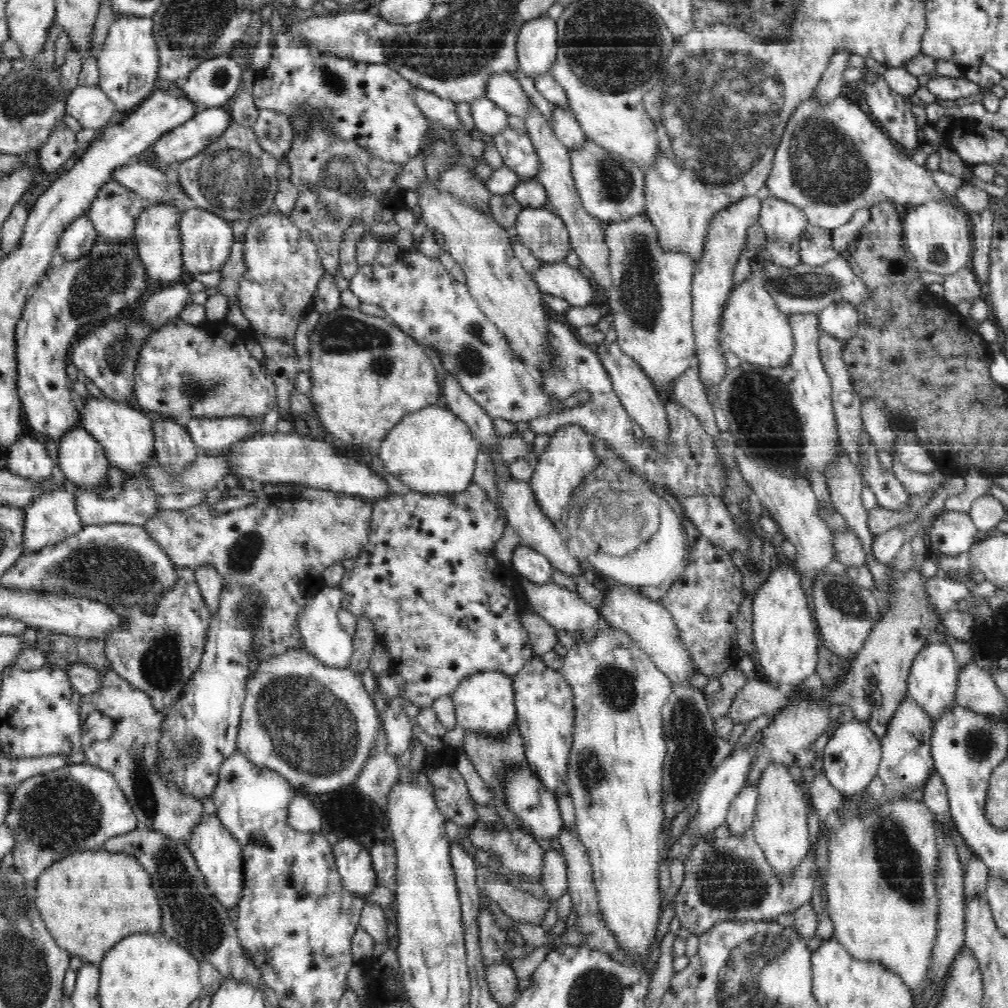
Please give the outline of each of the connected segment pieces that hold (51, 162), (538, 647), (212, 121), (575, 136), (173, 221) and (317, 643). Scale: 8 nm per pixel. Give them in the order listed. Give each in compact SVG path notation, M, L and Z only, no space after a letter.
M56 126L48 138L48 142L39 150L38 167L46 176L60 174L60 168L72 157L76 157L82 151L83 145L77 140L67 126Z
M526 612L520 623L528 633L528 643L531 644L531 652L535 657L552 651L556 644L559 642L557 629L544 621L542 617L534 612Z
M206 107L195 119L155 143L154 154L168 165L193 159L225 135L232 124L234 119L227 107Z
M557 107L552 115L552 124L555 136L567 149L579 149L586 144L588 139L569 109Z
M165 201L149 202L138 215L133 236L137 241L138 256L146 267L147 275L154 282L173 286L182 282L185 261L182 260L181 233L179 232L178 209L173 203Z
M324 585L310 600L310 604L306 604L302 608L302 612L299 612L296 626L299 630L298 636L302 640L303 648L307 654L325 665L346 669L352 659L352 654L354 654L354 648L353 638L344 631L344 627L340 625L338 620L342 598L343 595L338 586L330 588L330 586Z

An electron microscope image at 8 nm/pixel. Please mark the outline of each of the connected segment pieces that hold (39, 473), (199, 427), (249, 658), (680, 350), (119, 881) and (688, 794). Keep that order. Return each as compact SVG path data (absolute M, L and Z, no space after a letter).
M36 436L36 440L26 438L9 445L7 469L14 475L33 481L43 481L52 474L54 462L46 453L46 448Z
M226 416L221 419L192 419L184 427L198 450L226 455L232 444L259 433L263 418Z
M233 585L223 588L210 620L200 666L184 687L182 696L165 711L160 775L199 801L214 792L222 761L238 751L237 732L245 688L251 677L250 664L254 664L253 640L260 630L265 604L257 590Z
M645 213L625 221L610 222L604 233L604 243L608 252L608 271L611 284L607 288L608 304L614 317L614 330L618 346L624 354L638 364L658 394L666 394L675 386L678 378L692 366L696 352L692 320L692 295L696 261L684 250L666 250L661 245L658 232Z
M78 851L58 863L52 864L34 882L33 899L42 921L58 946L82 962L98 964L106 953L125 936L134 933L162 932L162 913L154 889L148 882L150 876L133 857L108 851Z
M674 684L672 694L666 700L664 713L666 725L663 736L667 753L663 764L663 799L665 820L673 820L684 810L693 807L698 800L698 792L708 782L716 767L732 752L733 744L716 734L716 720L708 712L708 704L703 691L690 685Z

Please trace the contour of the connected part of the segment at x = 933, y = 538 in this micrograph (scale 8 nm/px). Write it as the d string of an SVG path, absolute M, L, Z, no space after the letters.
M962 511L940 512L926 533L928 550L950 556L969 551L982 536L970 513Z

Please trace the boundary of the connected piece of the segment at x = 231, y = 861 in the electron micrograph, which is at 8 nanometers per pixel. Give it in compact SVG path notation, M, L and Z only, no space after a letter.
M205 813L191 832L188 847L197 863L198 870L206 879L206 888L212 892L212 896L217 897L228 910L236 910L241 899L244 879L242 847L234 835L222 824L216 814Z

